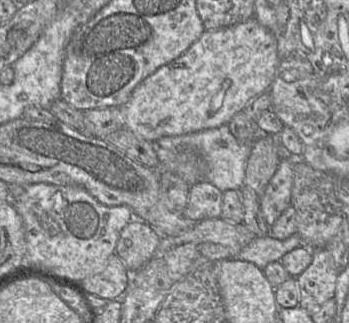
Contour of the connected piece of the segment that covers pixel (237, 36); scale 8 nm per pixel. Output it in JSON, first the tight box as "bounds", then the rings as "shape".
{"bounds":[111,17,278,142],"shape":[[[254,17],[246,22],[223,27],[215,30],[205,30],[200,38],[195,41],[189,49],[174,61],[161,66],[153,74],[140,82],[132,92],[129,100],[122,106],[111,106],[122,108],[124,117],[124,126],[131,130],[136,136],[146,141],[153,142],[164,136],[185,135],[205,129],[217,128],[228,124],[232,117],[239,111],[242,111],[247,104],[263,92],[269,91],[269,88],[275,78],[278,67],[277,41],[274,35],[264,26],[262,26]]]}

